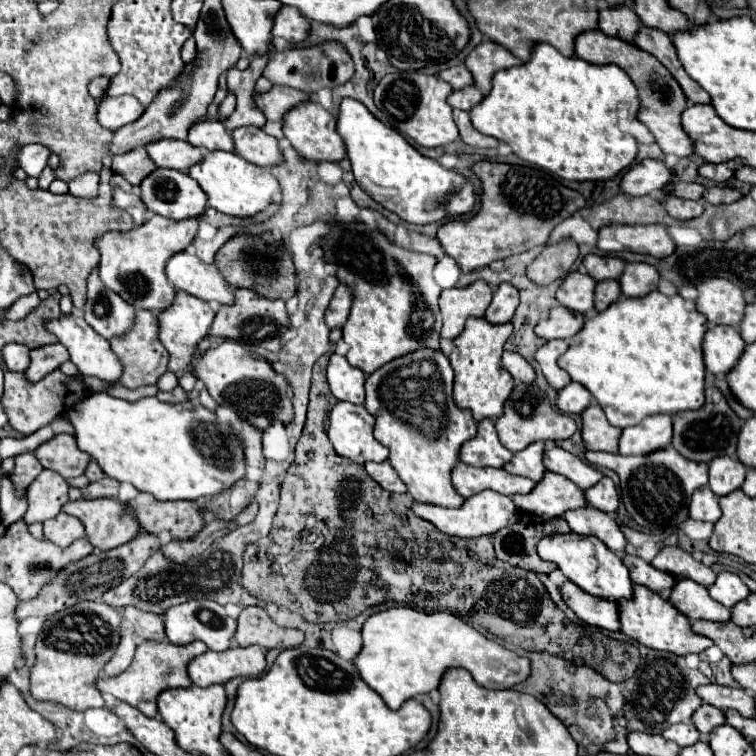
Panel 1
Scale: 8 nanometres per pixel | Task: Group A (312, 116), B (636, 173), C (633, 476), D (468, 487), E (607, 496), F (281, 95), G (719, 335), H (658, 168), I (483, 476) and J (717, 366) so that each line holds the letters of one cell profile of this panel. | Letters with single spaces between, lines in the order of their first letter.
A
B H
C
D I
E
F
G J

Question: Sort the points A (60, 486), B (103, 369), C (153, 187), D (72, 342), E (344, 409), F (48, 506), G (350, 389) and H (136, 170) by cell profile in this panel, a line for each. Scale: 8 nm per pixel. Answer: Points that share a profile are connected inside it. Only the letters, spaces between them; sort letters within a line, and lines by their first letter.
A F
B D
C
E
G
H

